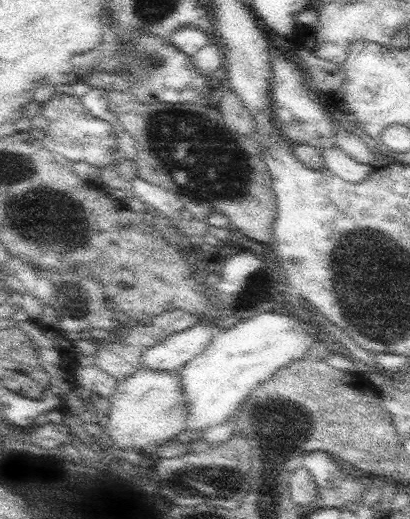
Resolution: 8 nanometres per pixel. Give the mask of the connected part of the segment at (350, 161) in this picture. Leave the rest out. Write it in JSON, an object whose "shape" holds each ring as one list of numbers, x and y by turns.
{"shape":[[338,145,324,147,322,156,328,167,334,174,351,183,359,183,368,178,375,170,374,164,360,164,356,159,348,156]]}

